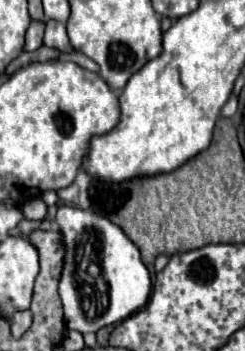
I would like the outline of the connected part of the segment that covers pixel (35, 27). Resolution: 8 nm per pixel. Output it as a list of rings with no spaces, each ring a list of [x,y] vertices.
[[[41,20],[31,22],[27,36],[25,36],[25,50],[27,52],[33,52],[43,44],[43,30],[45,30],[45,22],[41,22]]]

